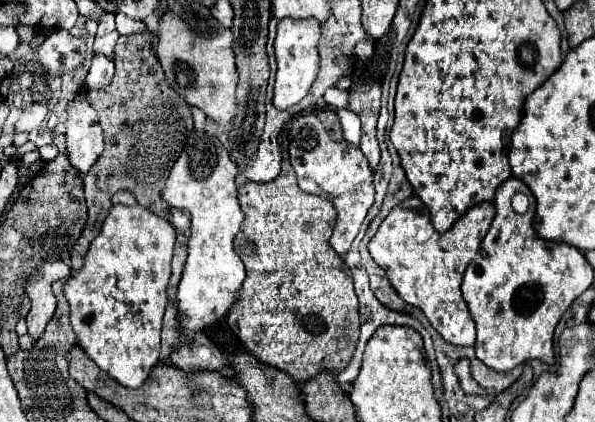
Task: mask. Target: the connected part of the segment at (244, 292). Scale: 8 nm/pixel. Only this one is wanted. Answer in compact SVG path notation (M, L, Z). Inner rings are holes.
M286 154L278 178L266 184L246 182L238 188L238 198L244 222L234 238L234 250L246 266L246 280L238 292L238 300L226 316L227 325L262 364L284 370L296 382L306 382L322 370L344 370L358 344L360 316L350 270L328 244L336 222L334 204L300 190Z

